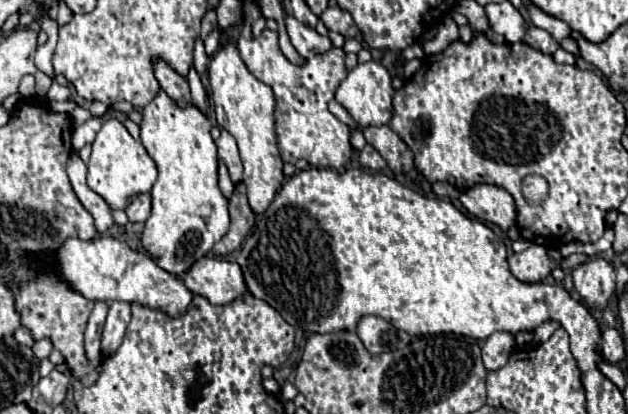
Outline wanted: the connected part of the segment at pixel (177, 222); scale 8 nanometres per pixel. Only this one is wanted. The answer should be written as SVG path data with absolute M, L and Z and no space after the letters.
M163 89L143 107L141 143L155 161L159 177L151 189L153 209L145 221L143 243L157 265L171 275L181 275L193 261L205 257L229 231L227 199L217 185L217 145L211 137L213 123L193 103L181 107Z

